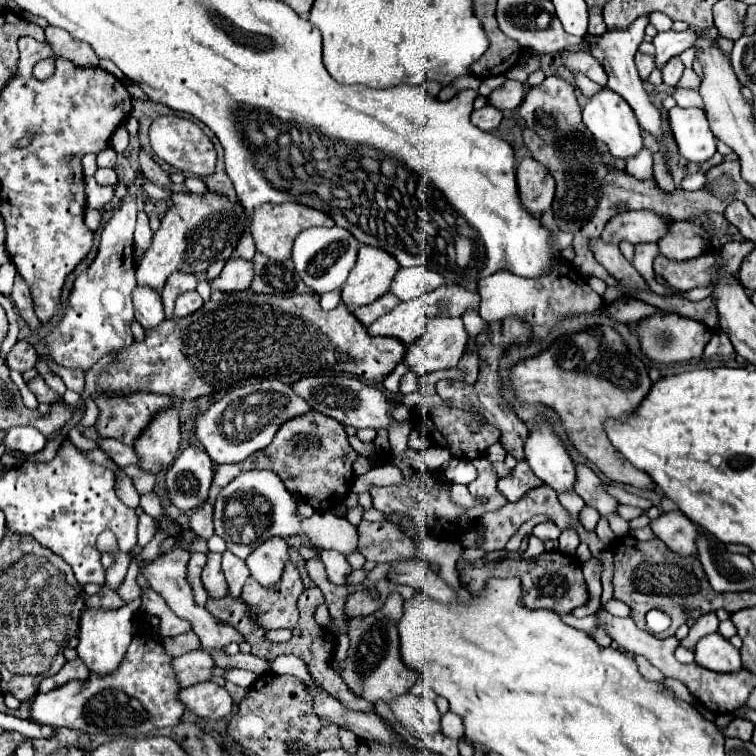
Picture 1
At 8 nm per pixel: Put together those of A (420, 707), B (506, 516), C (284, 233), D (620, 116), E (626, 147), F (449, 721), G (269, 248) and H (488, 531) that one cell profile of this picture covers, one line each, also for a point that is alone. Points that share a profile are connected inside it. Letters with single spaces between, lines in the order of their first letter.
A
B H
C G
D E
F

